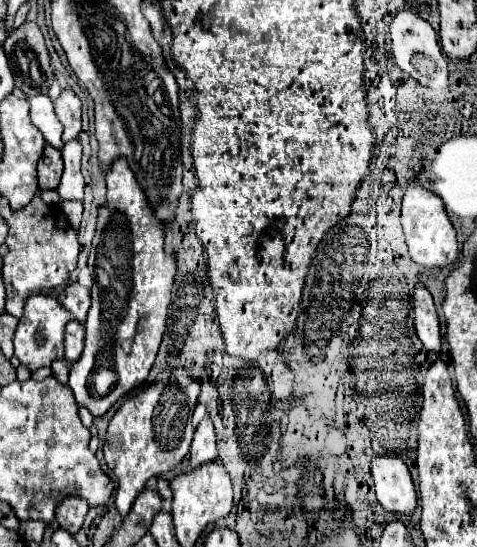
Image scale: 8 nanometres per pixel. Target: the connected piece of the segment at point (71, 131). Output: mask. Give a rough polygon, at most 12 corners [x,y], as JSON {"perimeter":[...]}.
{"perimeter":[[61,92],[55,114],[63,124],[63,144],[81,132],[81,100]]}

